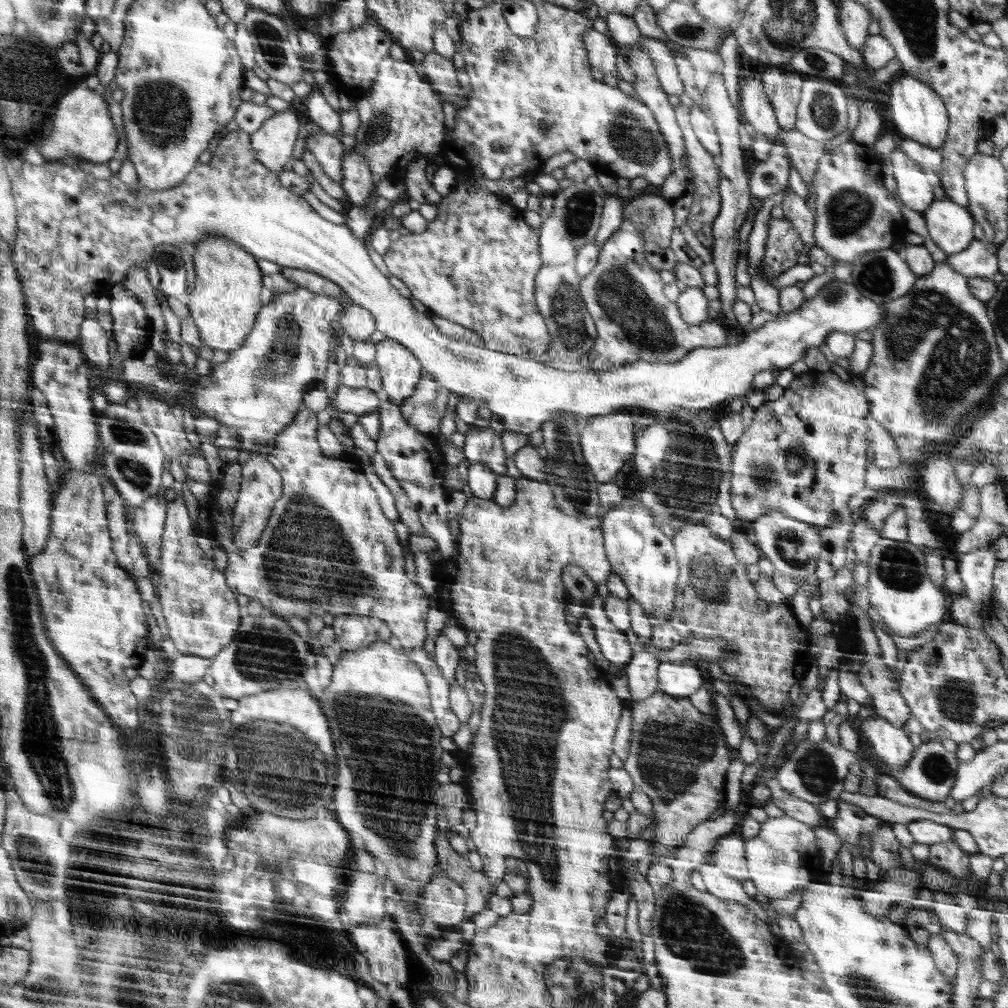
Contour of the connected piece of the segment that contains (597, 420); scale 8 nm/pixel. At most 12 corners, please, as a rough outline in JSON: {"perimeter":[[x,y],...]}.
{"perimeter":[[630,412],[591,417],[579,434],[596,482],[634,454]]}

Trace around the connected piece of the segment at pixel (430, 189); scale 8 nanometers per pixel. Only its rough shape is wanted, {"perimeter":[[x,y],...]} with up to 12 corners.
{"perimeter":[[428,161],[410,162],[403,182],[409,199],[438,204],[443,196],[426,179]]}

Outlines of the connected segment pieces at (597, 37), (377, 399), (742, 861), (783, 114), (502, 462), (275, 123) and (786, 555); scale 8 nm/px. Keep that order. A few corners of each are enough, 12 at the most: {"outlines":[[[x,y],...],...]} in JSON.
{"outlines":[[[607,33],[584,34],[590,65],[620,81],[617,49]],[[340,385],[329,401],[337,412],[378,410],[382,394]],[[729,834],[710,861],[736,880],[749,878],[745,842]],[[786,67],[762,74],[784,132],[795,128],[804,76]],[[489,426],[465,435],[463,453],[505,476],[501,435]],[[270,116],[251,135],[254,155],[277,176],[290,162],[300,122]],[[782,512],[746,528],[782,575],[806,582],[824,548],[818,527]]]}

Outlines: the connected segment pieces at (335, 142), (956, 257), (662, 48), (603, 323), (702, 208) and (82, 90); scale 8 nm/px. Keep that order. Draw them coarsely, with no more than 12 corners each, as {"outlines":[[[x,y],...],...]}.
{"outlines":[[[334,135],[304,142],[326,176],[341,186],[345,147]],[[975,239],[947,263],[966,277],[999,272],[996,249]],[[639,36],[637,46],[652,59],[664,92],[684,94],[671,47]],[[630,220],[580,281],[590,370],[726,346],[665,297]],[[674,106],[689,167],[693,206],[687,223],[706,248],[715,242],[723,206],[720,174],[688,122]],[[98,89],[60,99],[45,160],[116,159],[120,134]]]}

